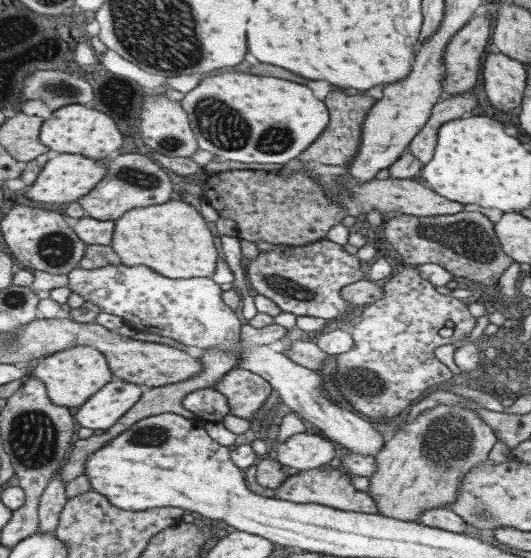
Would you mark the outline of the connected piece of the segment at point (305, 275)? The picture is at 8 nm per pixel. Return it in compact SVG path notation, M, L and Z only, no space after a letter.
M325 238L303 244L303 246L276 245L271 251L257 252L257 256L251 260L243 259L245 275L248 287L252 293L256 293L271 300L281 312L293 313L296 316L307 315L317 317L321 321L325 319L339 320L345 313L345 307L353 307L347 300L341 298L341 287L363 280L366 271L361 270L361 263L357 256L345 252L339 244Z

